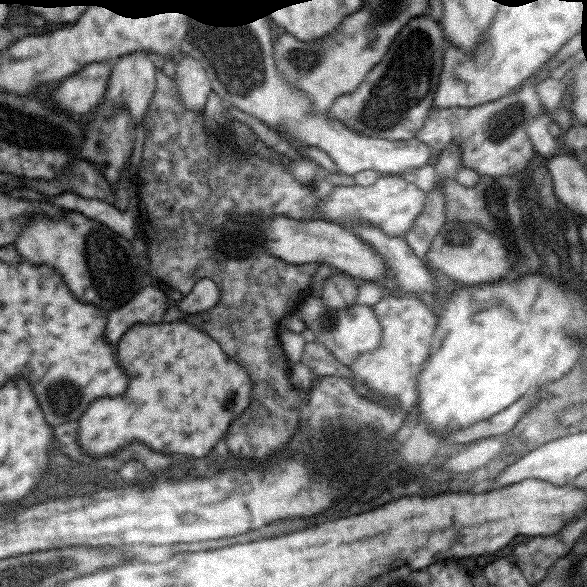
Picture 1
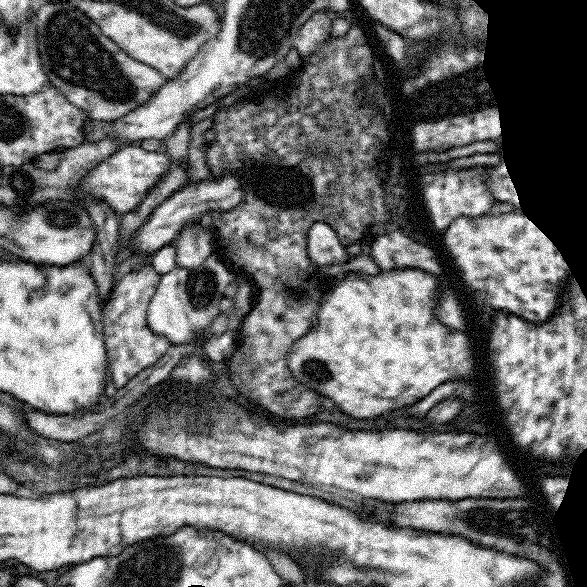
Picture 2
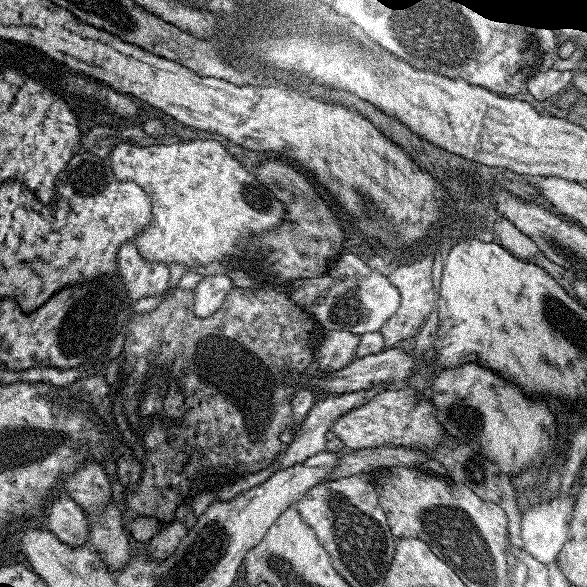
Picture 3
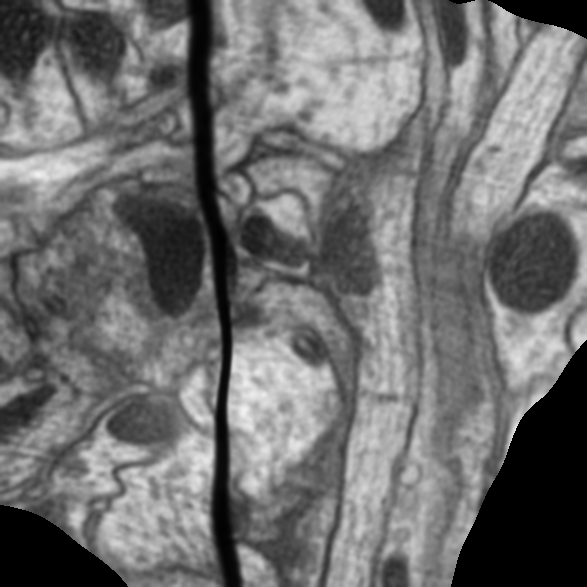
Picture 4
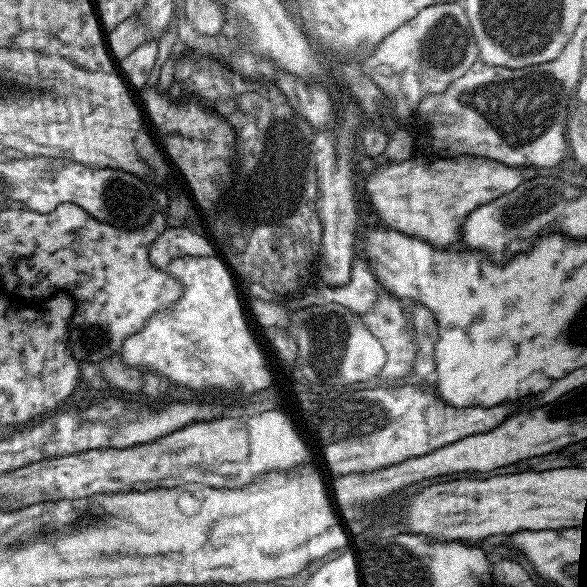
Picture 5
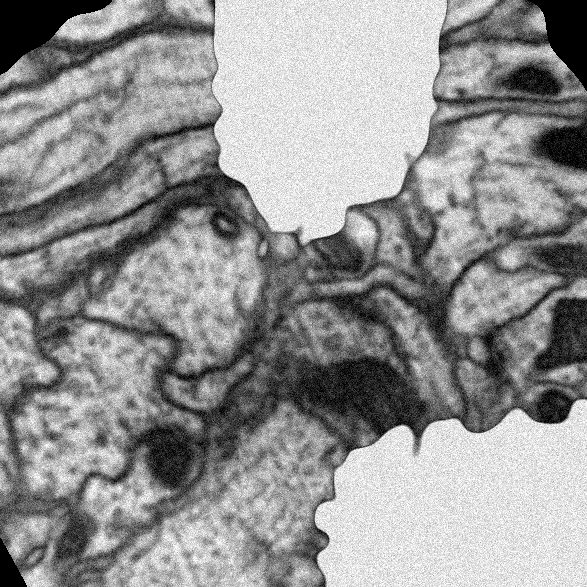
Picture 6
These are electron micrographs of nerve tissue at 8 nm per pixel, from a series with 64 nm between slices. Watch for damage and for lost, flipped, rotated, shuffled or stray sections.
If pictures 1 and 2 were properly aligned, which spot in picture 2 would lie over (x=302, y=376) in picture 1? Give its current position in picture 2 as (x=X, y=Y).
(x=225, y=351)

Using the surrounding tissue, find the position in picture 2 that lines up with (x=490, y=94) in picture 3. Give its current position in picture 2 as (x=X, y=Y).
(x=76, y=561)

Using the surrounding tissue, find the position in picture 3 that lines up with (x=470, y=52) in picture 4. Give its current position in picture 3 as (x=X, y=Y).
(x=553, y=227)

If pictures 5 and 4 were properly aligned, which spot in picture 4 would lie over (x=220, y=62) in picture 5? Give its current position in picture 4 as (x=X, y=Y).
(x=42, y=230)

